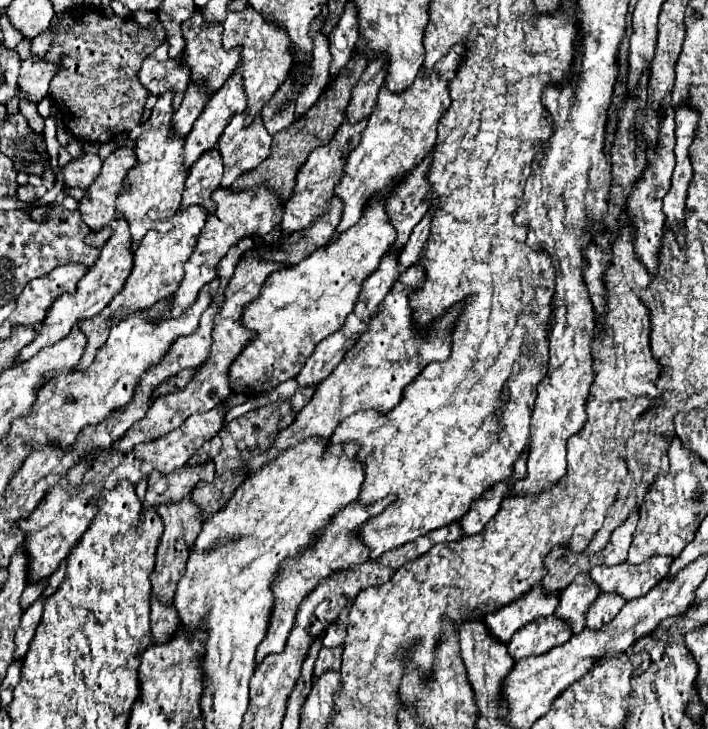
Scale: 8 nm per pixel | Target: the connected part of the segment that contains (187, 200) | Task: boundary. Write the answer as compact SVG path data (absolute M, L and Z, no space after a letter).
M218 148L204 152L190 168L190 176L186 180L186 196L182 196L182 208L200 204L208 208L208 214L214 212L214 202L210 198L212 192L220 186L222 174L224 174L224 162Z

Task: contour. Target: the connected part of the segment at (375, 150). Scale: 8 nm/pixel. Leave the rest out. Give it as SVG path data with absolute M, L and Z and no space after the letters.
M454 44L450 52L432 68L428 76L420 74L404 92L390 92L388 88L380 88L378 102L370 114L368 126L362 132L360 144L350 152L346 162L346 172L334 190L338 198L344 202L342 222L338 224L334 236L354 226L364 210L364 204L374 194L384 194L390 190L390 182L402 180L410 174L410 168L426 156L436 144L436 128L442 114L450 106L450 90L448 84L458 72L458 64L466 54L464 44Z

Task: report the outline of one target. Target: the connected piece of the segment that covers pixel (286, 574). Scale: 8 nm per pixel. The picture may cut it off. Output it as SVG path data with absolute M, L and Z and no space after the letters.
M386 498L386 502L378 502L374 506L362 506L358 502L348 504L342 510L342 514L338 514L338 520L334 520L334 528L330 528L330 532L326 532L326 540L322 540L322 544L318 544L318 548L314 548L314 552L310 552L310 556L302 556L302 560L290 560L290 564L286 564L286 568L282 568L282 576L278 576L278 580L274 582L274 594L278 596L278 604L274 604L274 622L270 622L270 632L266 634L266 640L262 640L262 644L258 646L258 662L262 662L272 652L282 652L282 648L286 646L286 638L294 626L298 604L320 584L320 580L334 576L342 570L360 566L362 562L368 560L366 548L362 548L362 544L358 544L358 540L352 540L350 530L358 528L370 516L376 516L376 512L380 512L388 504L390 504L388 498Z

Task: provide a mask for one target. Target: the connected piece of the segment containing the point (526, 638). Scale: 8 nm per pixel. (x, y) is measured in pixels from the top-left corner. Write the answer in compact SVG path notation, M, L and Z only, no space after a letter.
M546 616L534 620L534 624L528 624L526 628L520 628L508 644L508 654L514 658L514 662L520 662L522 658L550 652L568 640L570 628L566 628L566 624L562 624L562 620L556 616Z

